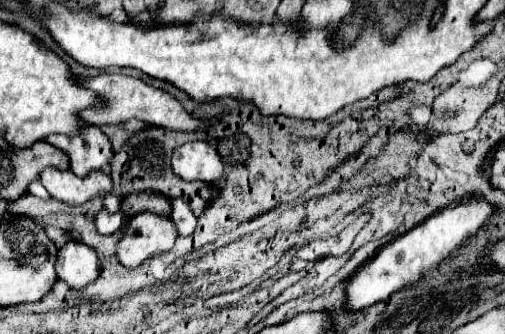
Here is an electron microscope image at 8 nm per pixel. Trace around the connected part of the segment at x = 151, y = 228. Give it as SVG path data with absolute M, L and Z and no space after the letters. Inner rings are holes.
M139 213L129 217L125 233L117 243L117 259L121 265L133 269L145 263L151 255L169 251L177 239L175 223L155 213Z

